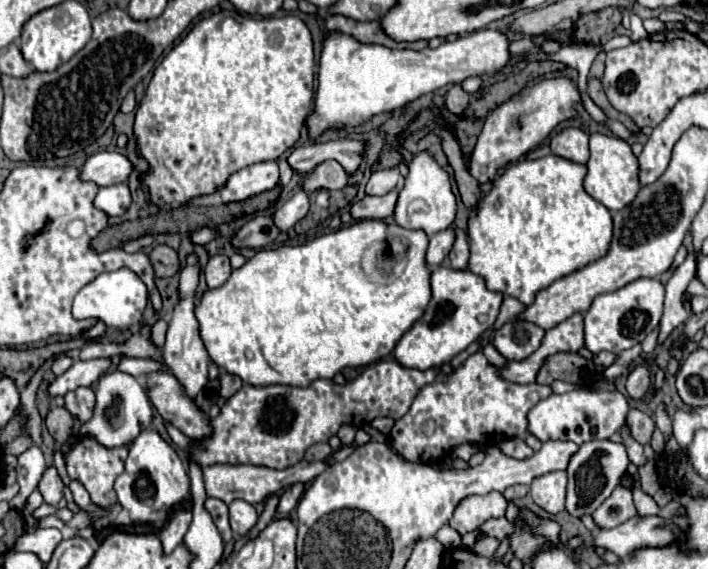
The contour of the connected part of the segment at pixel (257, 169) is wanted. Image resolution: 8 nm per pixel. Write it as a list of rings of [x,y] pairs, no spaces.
[[[258,162],[234,172],[228,178],[226,186],[222,188],[220,196],[224,202],[240,202],[254,194],[276,188],[278,180],[280,180],[278,162]]]

